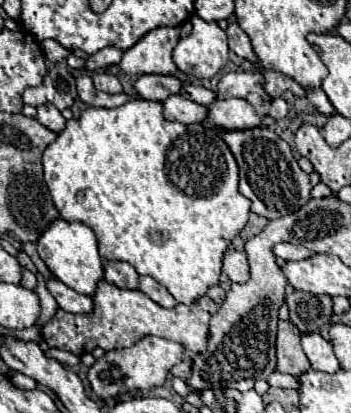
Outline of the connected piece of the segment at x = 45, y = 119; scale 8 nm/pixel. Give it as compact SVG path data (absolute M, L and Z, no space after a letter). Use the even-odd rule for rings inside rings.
M42 104L42 106L38 108L36 120L38 120L42 126L50 128L52 132L56 132L56 134L62 132L62 130L64 130L64 124L66 124L64 116L60 114L60 110L58 110L54 104Z

